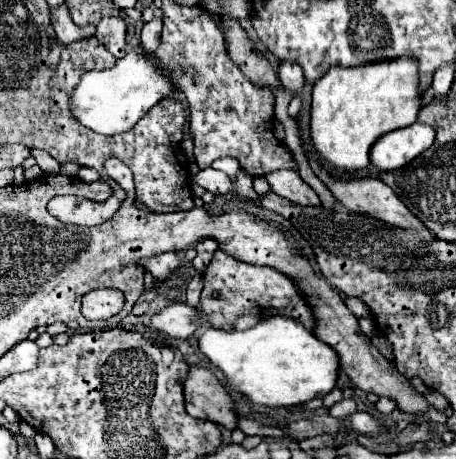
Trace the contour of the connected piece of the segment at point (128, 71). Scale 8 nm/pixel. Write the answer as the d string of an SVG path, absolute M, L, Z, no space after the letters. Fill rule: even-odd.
M130 51L126 57L118 59L112 69L88 71L74 89L70 109L72 115L88 129L102 135L118 135L130 131L148 113L148 109L174 91L178 91L178 85L172 81L168 71L162 71L156 57L150 59L146 53Z

